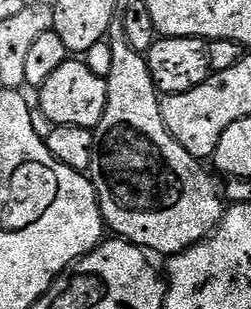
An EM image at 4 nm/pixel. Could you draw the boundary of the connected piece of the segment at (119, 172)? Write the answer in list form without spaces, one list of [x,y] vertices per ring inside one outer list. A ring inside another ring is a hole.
[[[116,20],[110,25],[108,35],[112,48],[112,72],[106,77],[108,104],[100,124],[95,126],[94,151],[88,177],[100,204],[102,221],[115,230],[119,239],[132,242],[147,252],[173,256],[192,248],[197,242],[209,238],[220,223],[224,213],[224,194],[214,183],[215,175],[205,170],[203,163],[193,158],[164,124],[162,103],[154,87],[145,57],[126,42],[124,24]]]

